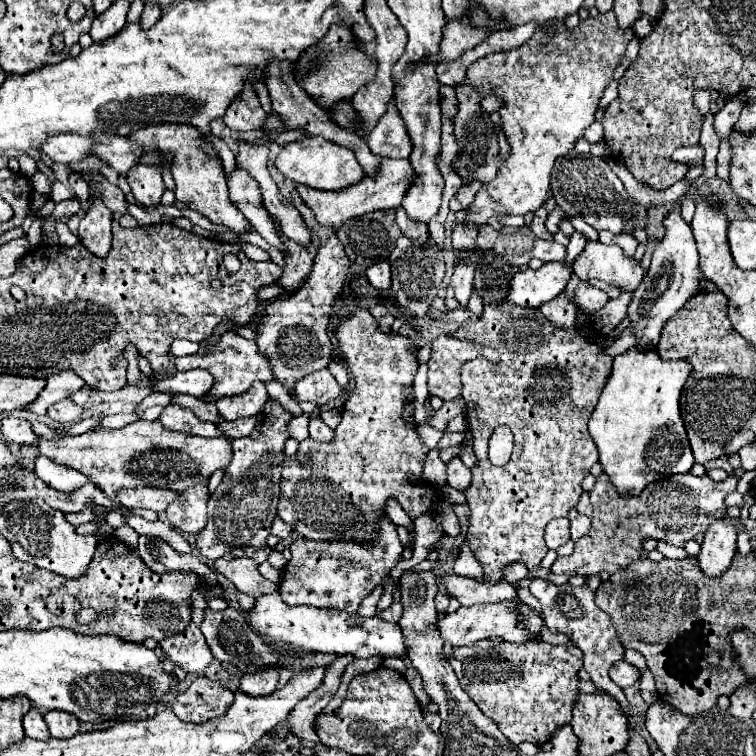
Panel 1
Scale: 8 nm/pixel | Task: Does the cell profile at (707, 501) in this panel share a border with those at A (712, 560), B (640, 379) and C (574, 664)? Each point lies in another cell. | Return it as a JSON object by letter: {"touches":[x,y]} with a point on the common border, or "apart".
{"A":{"touches":[712,521]},"B":{"touches":[643,488]},"C":"apart"}

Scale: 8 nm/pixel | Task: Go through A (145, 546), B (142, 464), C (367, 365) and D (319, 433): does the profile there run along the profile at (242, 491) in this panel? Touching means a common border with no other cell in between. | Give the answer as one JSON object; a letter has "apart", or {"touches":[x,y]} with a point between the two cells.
{"A":{"touches":[198,555]},"B":{"touches":[232,454]},"C":{"touches":[280,487]},"D":"apart"}

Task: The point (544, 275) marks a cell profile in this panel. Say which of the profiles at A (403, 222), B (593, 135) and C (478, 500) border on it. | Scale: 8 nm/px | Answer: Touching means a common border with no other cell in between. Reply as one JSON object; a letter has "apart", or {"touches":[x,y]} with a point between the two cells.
{"A":"apart","B":"apart","C":{"touches":[522,306]}}

